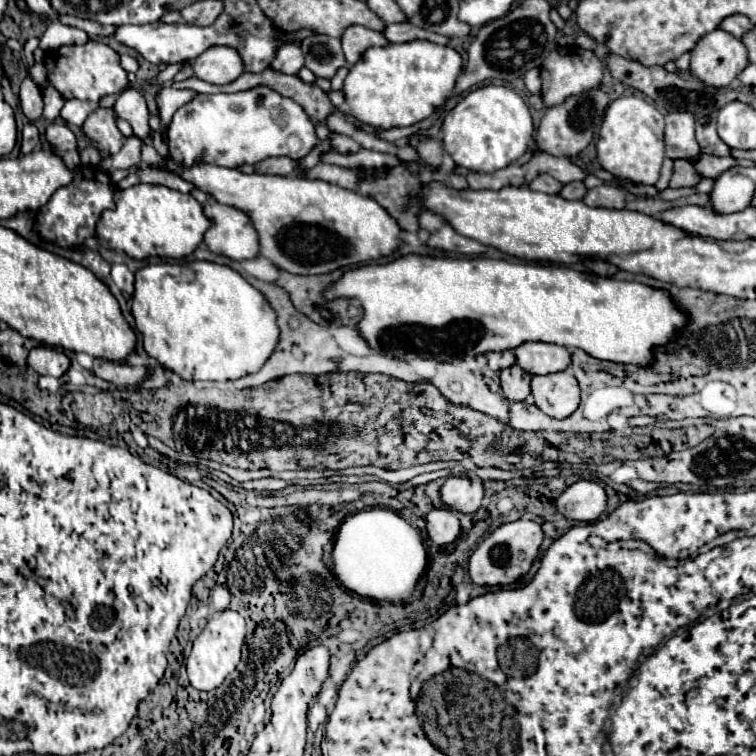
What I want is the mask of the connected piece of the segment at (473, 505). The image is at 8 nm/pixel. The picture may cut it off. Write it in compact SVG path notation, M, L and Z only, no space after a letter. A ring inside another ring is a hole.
M467 476L449 477L441 487L441 501L455 511L475 513L481 507L484 485L481 480L473 483Z

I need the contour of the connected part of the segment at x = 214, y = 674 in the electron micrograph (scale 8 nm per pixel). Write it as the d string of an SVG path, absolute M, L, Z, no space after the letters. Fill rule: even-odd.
M231 609L215 613L213 619L203 627L201 635L193 641L193 651L187 659L189 683L199 691L215 691L225 681L225 677L237 667L243 643L245 643L245 619Z

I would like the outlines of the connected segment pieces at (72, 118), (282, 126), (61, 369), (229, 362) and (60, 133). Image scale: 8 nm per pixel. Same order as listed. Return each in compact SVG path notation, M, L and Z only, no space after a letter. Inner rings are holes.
M109 95L107 99L101 101L81 101L81 99L67 99L65 107L61 109L61 119L67 125L83 125L87 115L91 115L97 109L107 109L113 107L119 95Z
M255 87L231 95L225 93L197 95L193 101L177 109L167 129L167 139L169 139L167 145L169 145L171 159L181 161L185 165L193 165L201 161L201 163L215 163L221 167L239 167L243 163L253 165L267 157L289 157L299 163L319 141L315 135L315 125L311 123L311 119L307 119L303 107L299 107L299 103L295 103L293 99L279 95L277 91L271 91L271 87Z
M35 347L29 353L27 365L33 367L39 375L51 375L51 377L61 377L69 369L71 361L61 349L53 347Z
M193 261L187 265L181 263L157 263L157 265L147 265L143 269L139 269L135 273L135 323L137 329L143 335L143 347L145 351L157 359L165 369L179 373L183 379L191 379L191 381L231 381L231 379L239 379L245 377L249 373L257 373L265 361L271 357L271 353L275 351L277 343L279 343L279 327L277 327L277 319L275 319L275 309L271 307L271 303L267 303L267 299L263 299L263 293L259 289L255 289L251 283L247 283L235 269L227 267L227 265L217 265L217 263L209 263L209 261ZM185 271L193 273L189 277L181 277Z
M51 123L47 127L47 139L59 151L75 151L79 147L77 145L77 135L65 123Z

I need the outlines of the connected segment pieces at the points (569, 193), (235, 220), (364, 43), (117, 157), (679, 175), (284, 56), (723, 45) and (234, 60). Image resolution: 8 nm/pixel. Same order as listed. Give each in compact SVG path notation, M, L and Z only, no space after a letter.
M573 181L573 183L567 183L559 195L563 199L583 199L585 193L587 193L587 187L583 185L583 181Z
M217 201L207 203L203 209L213 223L205 233L205 243L213 253L223 253L237 261L255 259L259 255L259 235L243 211Z
M351 25L345 29L341 43L343 43L343 53L347 59L347 65L351 67L361 59L361 55L369 47L385 47L387 39L379 31L371 31L371 29L361 27L361 25Z
M129 137L119 153L115 153L113 157L109 157L101 163L101 169L105 173L113 173L115 169L133 169L133 167L137 167L141 163L139 161L141 145L143 145L143 141L139 141L137 137Z
M675 159L673 167L673 177L669 187L671 189L681 189L681 187L695 187L701 183L701 175L695 171L693 163L689 159Z
M283 45L277 51L275 61L271 63L271 67L275 67L275 71L283 71L285 75L297 75L297 71L303 67L303 53L299 51L299 45Z
M723 29L707 33L691 49L691 73L713 87L729 85L747 65L747 47Z
M209 47L193 63L195 77L213 85L233 83L243 73L243 61L231 47Z

